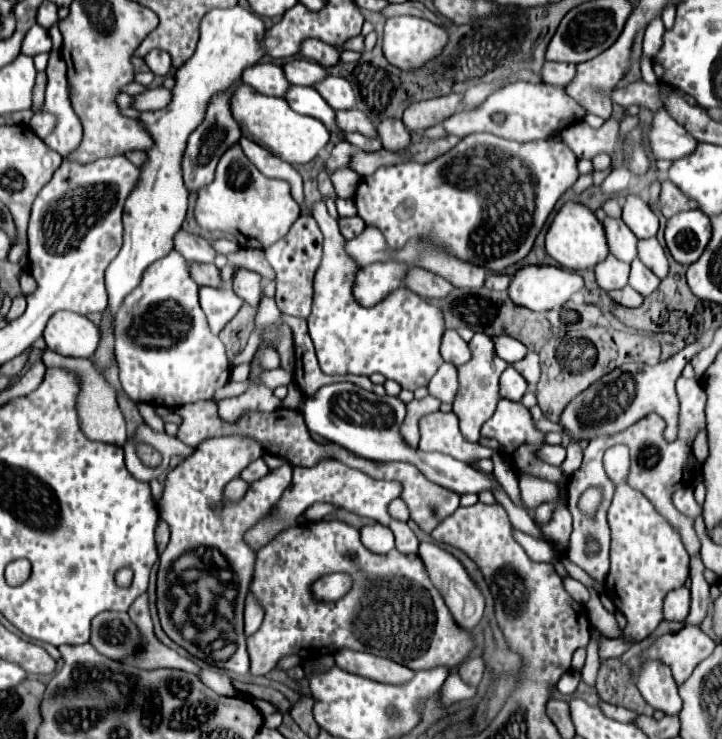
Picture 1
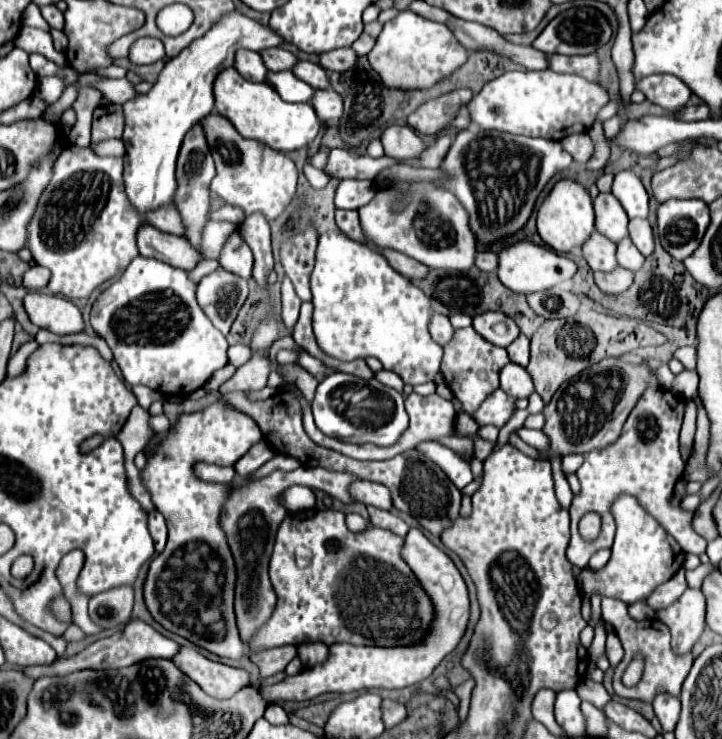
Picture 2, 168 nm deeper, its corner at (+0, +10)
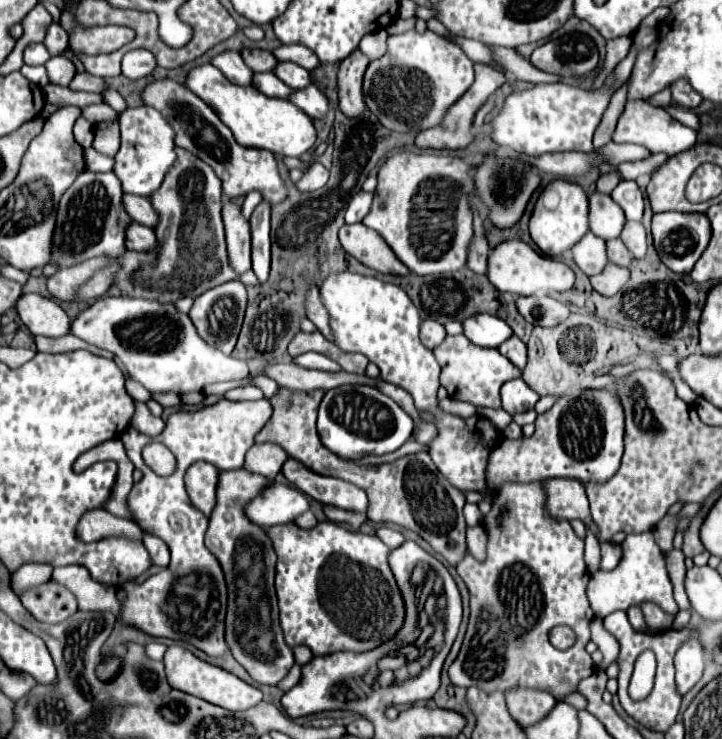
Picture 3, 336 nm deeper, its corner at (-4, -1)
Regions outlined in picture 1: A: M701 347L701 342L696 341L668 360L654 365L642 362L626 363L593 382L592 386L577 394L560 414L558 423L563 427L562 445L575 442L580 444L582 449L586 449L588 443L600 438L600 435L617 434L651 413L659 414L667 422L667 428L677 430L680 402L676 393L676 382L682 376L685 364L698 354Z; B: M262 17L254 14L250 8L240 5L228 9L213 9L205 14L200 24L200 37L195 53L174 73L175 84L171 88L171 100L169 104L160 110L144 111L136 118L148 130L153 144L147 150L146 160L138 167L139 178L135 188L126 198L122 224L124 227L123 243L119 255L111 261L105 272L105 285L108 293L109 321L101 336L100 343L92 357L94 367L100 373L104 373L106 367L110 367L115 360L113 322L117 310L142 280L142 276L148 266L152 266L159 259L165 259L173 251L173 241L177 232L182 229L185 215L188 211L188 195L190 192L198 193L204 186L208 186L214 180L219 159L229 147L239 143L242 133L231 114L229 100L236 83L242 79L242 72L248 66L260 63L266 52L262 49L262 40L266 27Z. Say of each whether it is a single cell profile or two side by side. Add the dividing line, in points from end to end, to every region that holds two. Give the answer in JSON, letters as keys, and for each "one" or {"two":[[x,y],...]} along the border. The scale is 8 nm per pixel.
{"A":"one","B":{"two":[[235,83],[209,102],[204,118],[186,139],[180,163],[182,180],[189,192]]}}

